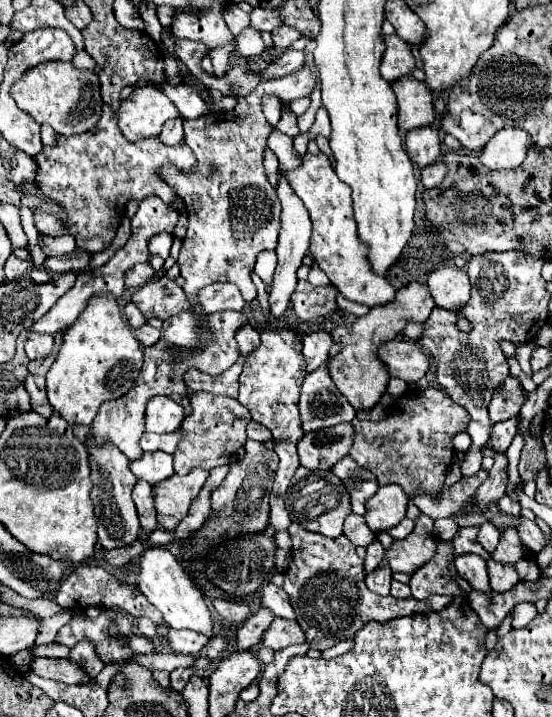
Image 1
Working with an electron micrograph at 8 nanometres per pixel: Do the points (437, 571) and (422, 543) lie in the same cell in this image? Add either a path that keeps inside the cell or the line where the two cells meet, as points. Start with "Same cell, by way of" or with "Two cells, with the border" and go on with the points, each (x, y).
Two cells, with the border (411, 574), (417, 571), (418, 567), (422, 567), (423, 564), (429, 563), (430, 559), (434, 558), (437, 547), (433, 537)

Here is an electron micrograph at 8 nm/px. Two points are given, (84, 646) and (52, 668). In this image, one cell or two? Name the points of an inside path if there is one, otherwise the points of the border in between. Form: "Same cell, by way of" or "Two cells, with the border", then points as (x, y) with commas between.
Two cells, with the border (68, 658), (72, 663), (77, 663), (83, 670), (85, 670), (85, 672), (93, 680)

